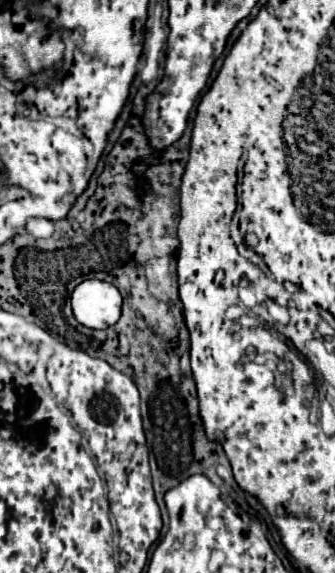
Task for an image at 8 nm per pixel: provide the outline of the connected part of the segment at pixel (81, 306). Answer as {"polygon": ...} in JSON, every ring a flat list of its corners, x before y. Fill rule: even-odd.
{"polygon":[[84,280,72,292,72,310,76,320,92,330,104,330,118,322,122,296,114,284,102,280]]}

